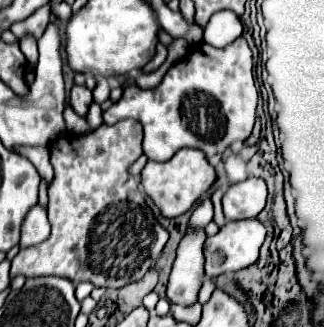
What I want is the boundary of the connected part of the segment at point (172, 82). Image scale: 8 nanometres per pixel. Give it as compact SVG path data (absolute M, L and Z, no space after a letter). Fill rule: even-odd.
M244 37L236 39L224 49L210 47L208 43L201 41L198 45L192 45L188 57L184 57L168 69L162 83L154 89L142 91L136 85L124 87L124 95L120 101L116 101L110 109L102 113L104 123L112 125L122 119L136 119L144 127L144 155L154 161L166 161L182 147L196 147L202 149L208 157L224 153L236 139L246 139L252 133L254 119L256 119L256 103L258 103L258 91L254 85L254 73L252 73L252 51Z

